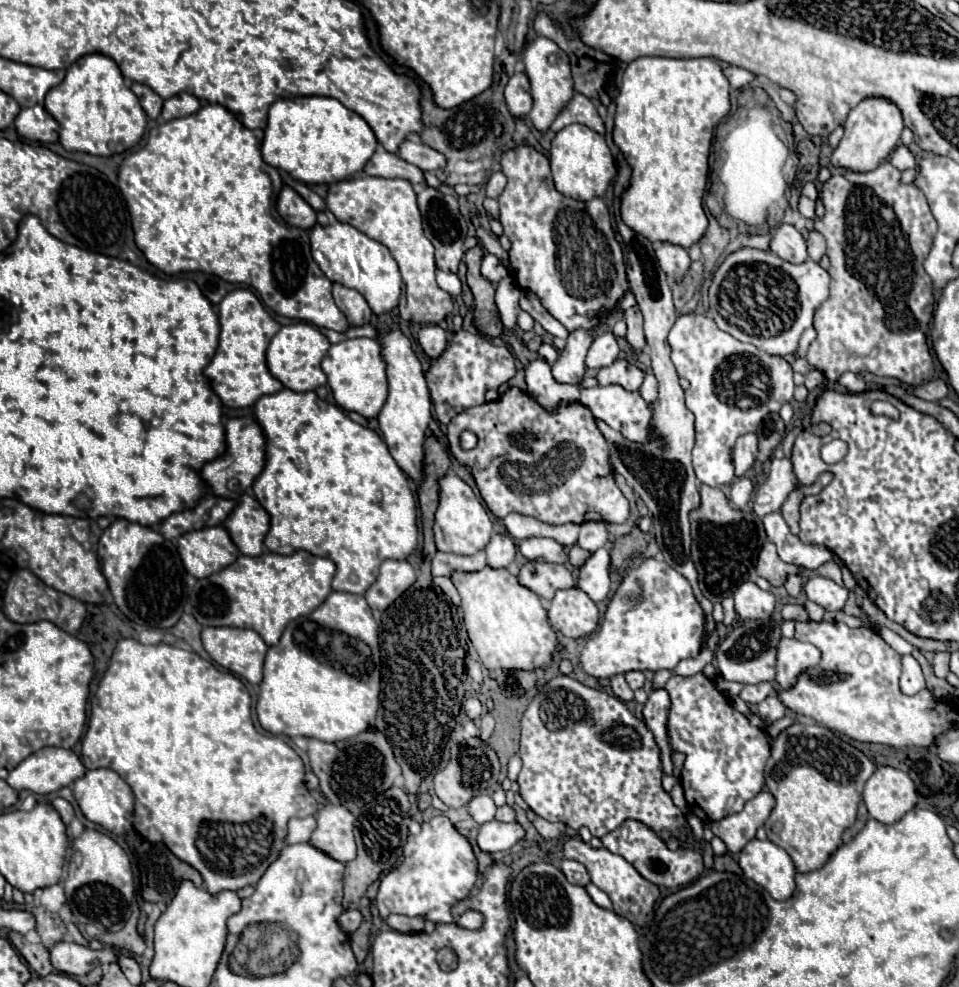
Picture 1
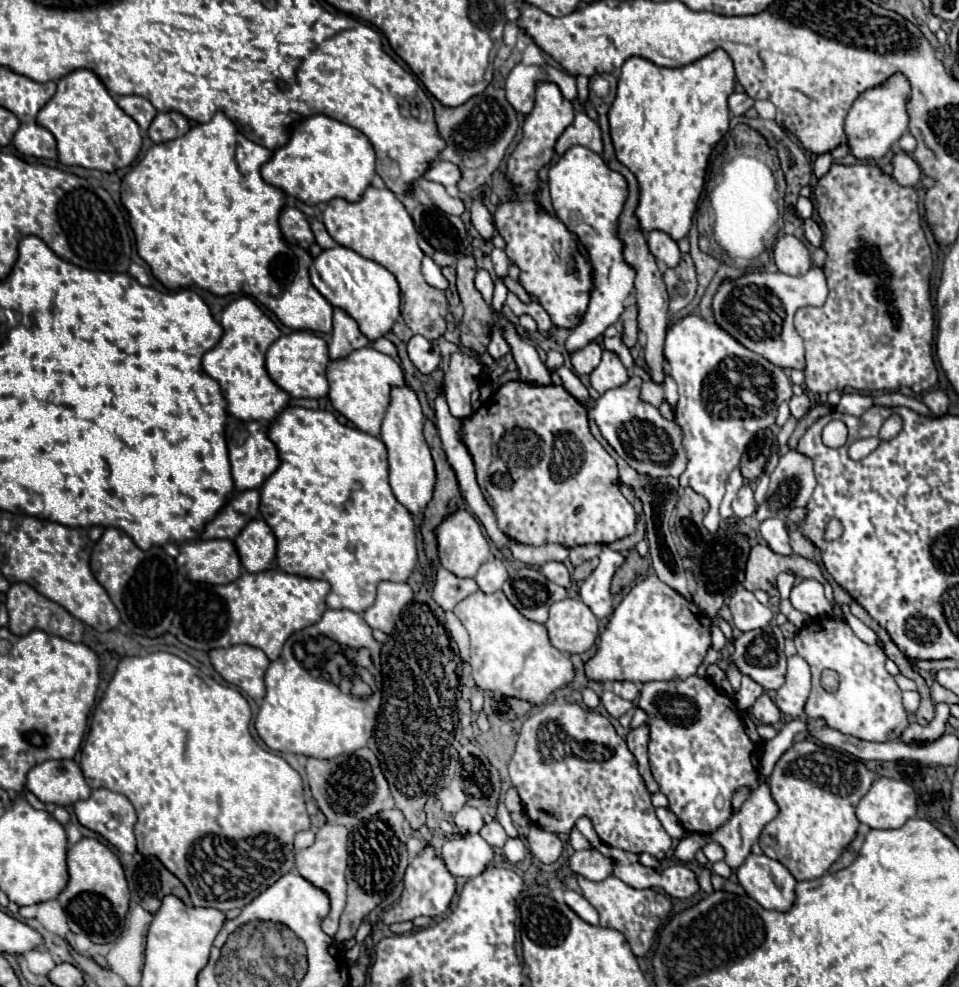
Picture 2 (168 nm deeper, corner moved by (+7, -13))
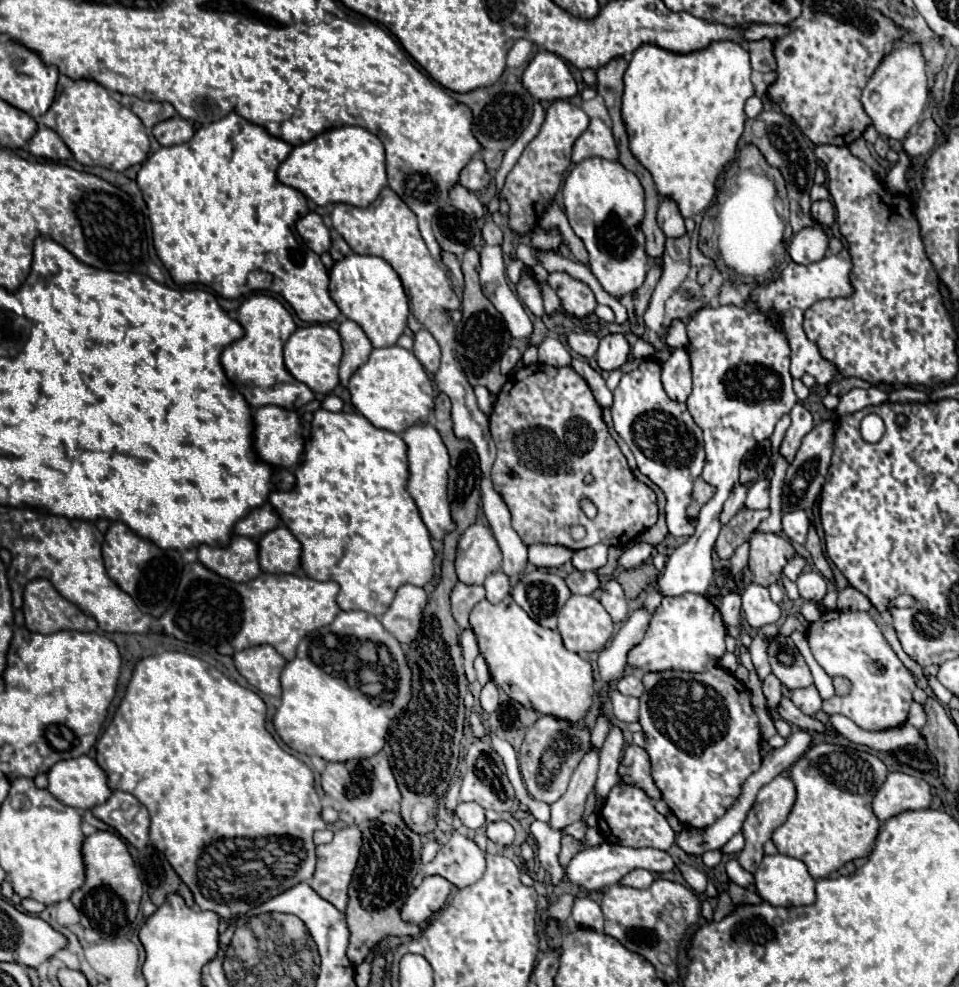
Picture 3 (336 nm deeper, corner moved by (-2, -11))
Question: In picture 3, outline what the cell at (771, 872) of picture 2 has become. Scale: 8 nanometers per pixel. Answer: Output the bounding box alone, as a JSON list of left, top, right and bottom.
[756,855,816,907]

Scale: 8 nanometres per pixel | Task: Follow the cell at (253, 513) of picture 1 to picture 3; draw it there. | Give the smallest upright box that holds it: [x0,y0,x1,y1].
[260,527,300,573]

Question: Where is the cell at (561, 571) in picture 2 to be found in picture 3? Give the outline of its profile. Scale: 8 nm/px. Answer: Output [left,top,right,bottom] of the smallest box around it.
[566,571,600,595]

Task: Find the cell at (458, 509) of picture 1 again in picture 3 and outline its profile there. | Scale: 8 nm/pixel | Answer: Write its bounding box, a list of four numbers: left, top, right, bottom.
[456,523,502,585]

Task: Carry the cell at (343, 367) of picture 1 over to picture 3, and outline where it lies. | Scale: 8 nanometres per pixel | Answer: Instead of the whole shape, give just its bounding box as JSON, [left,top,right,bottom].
[348,345,434,433]

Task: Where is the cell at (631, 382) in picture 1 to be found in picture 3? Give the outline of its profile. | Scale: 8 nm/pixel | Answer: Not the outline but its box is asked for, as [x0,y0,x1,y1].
[596,333,630,371]

